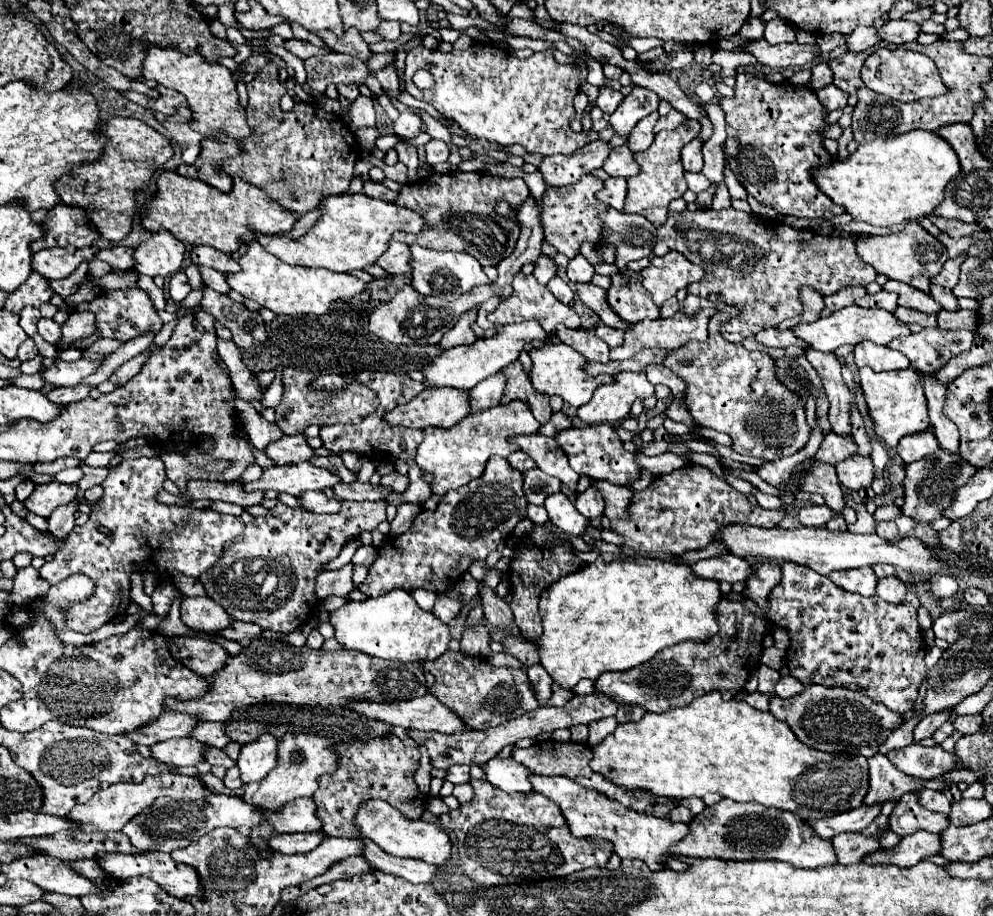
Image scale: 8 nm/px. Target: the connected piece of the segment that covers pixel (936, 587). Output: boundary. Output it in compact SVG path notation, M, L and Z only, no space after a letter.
M936 573L930 577L930 597L932 599L950 599L954 597L958 591L958 583L954 577L944 575L944 573Z

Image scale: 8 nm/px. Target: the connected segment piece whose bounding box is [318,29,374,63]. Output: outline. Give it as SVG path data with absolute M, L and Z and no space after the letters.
M348 29L348 31L344 33L344 37L336 37L334 33L328 33L328 31L318 33L318 35L320 35L320 37L326 41L326 45L328 45L332 51L336 51L336 53L352 55L352 57L364 61L364 63L368 63L368 61L374 57L374 53L370 51L370 45L360 37L360 33L358 33L356 29Z

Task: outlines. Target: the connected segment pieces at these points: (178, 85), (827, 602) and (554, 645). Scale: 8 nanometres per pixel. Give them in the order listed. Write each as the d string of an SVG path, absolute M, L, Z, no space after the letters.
M150 47L146 59L144 59L144 69L142 77L156 81L164 87L176 89L186 95L190 109L194 111L194 121L192 129L200 131L204 135L212 137L222 137L222 135L232 135L236 139L246 139L252 135L252 129L246 121L246 109L242 107L236 91L236 79L230 69L226 69L220 63L208 63L202 59L202 55L184 55L178 49L160 49L160 47Z
M780 563L780 569L782 569L780 585L776 585L768 599L770 603L768 617L778 627L786 629L790 635L790 647L786 651L786 665L790 669L790 675L800 679L804 685L820 683L828 687L836 685L848 685L852 689L864 687L870 691L870 697L874 701L884 703L892 711L900 713L910 711L918 697L918 687L926 677L924 665L926 645L922 643L920 625L916 621L916 609L920 603L914 591L908 589L906 601L900 605L892 605L876 595L860 597L858 593L848 593L834 585L832 581L828 581L828 577L812 569L804 569L802 565Z
M624 555L622 561L610 563L598 557L594 563L562 577L542 593L540 615L544 633L538 641L540 665L556 683L574 689L580 679L598 679L606 671L624 671L648 663L664 647L682 641L704 643L720 629L714 615L720 599L720 583L692 575L690 565L644 555Z

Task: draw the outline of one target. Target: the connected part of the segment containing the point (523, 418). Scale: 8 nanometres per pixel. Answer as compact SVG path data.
M510 401L508 405L496 405L492 409L482 409L480 413L468 415L452 429L428 427L424 441L418 447L416 463L422 471L434 473L432 491L444 495L450 489L458 489L484 473L484 465L492 455L508 457L512 453L510 439L516 435L538 433L540 423L534 419L530 407L524 401Z

